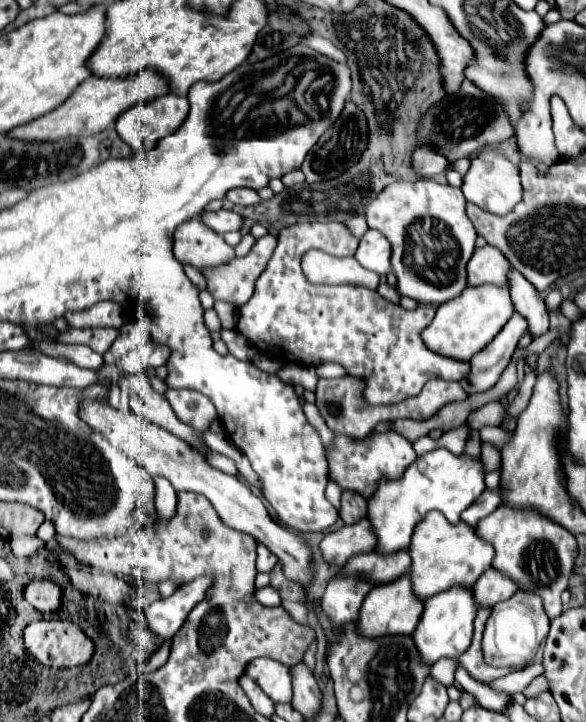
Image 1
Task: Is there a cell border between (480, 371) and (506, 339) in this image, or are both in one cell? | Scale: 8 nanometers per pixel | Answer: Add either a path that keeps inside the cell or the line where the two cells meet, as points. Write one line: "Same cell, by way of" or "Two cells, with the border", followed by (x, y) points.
Same cell, by way of (492, 356)

